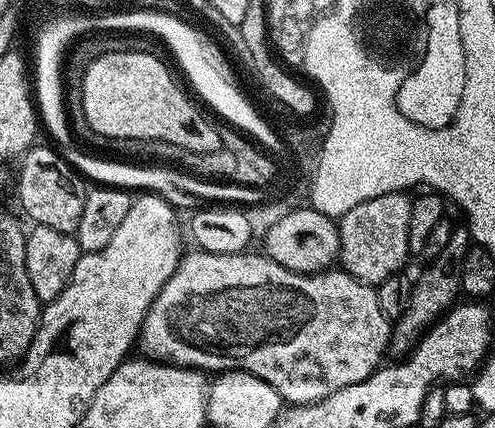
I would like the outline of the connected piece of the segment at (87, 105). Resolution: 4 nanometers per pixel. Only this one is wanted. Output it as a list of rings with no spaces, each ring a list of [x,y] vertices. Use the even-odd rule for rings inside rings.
[[[109,53],[95,58],[85,65],[82,78],[82,104],[85,121],[90,133],[115,138],[143,138],[171,142],[171,146],[183,146],[183,150],[196,152],[220,152],[222,145],[217,124],[209,121],[191,101],[185,92],[173,81],[169,68],[160,60],[160,55],[151,53]]]

